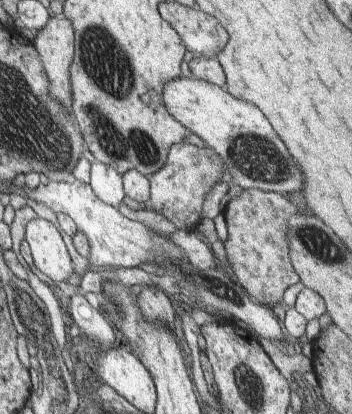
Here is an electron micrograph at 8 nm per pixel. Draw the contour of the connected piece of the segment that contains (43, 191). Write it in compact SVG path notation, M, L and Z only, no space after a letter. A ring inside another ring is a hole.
M78 179L75 182L50 181L46 185L40 183L34 189L26 186L22 189L28 198L48 206L56 214L67 214L75 222L77 230L86 234L91 246L88 255L91 268L134 268L152 263L157 266L165 264L171 271L173 265L170 260L187 260L186 253L169 237L157 236L142 222L124 217L117 208L101 201L89 184Z

